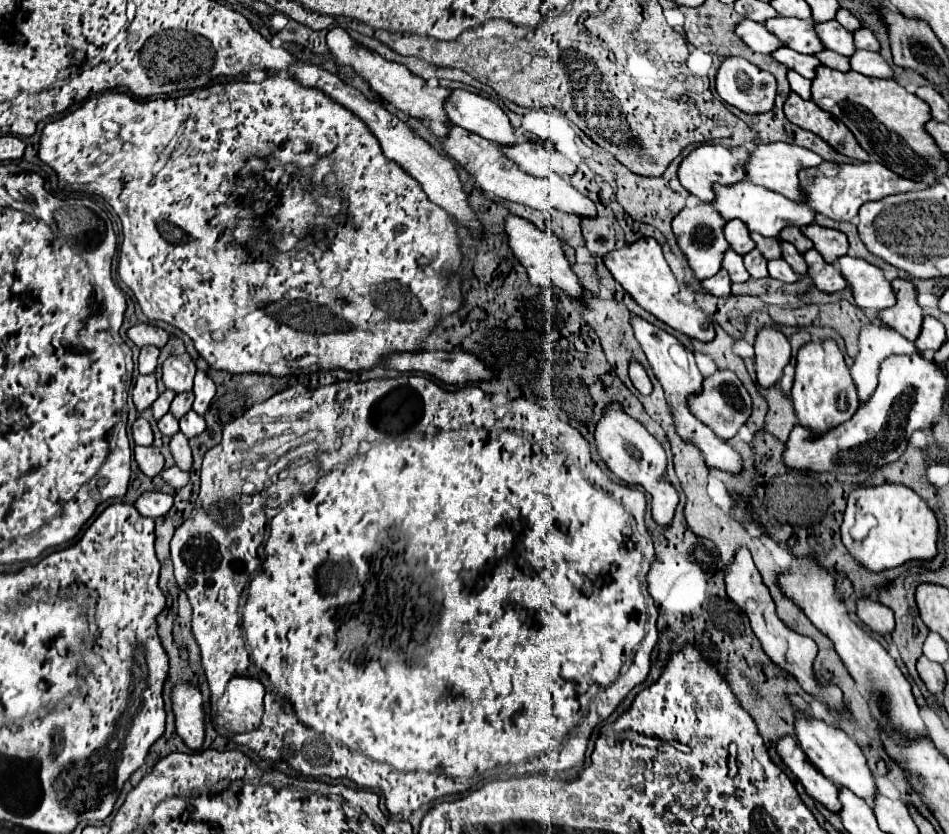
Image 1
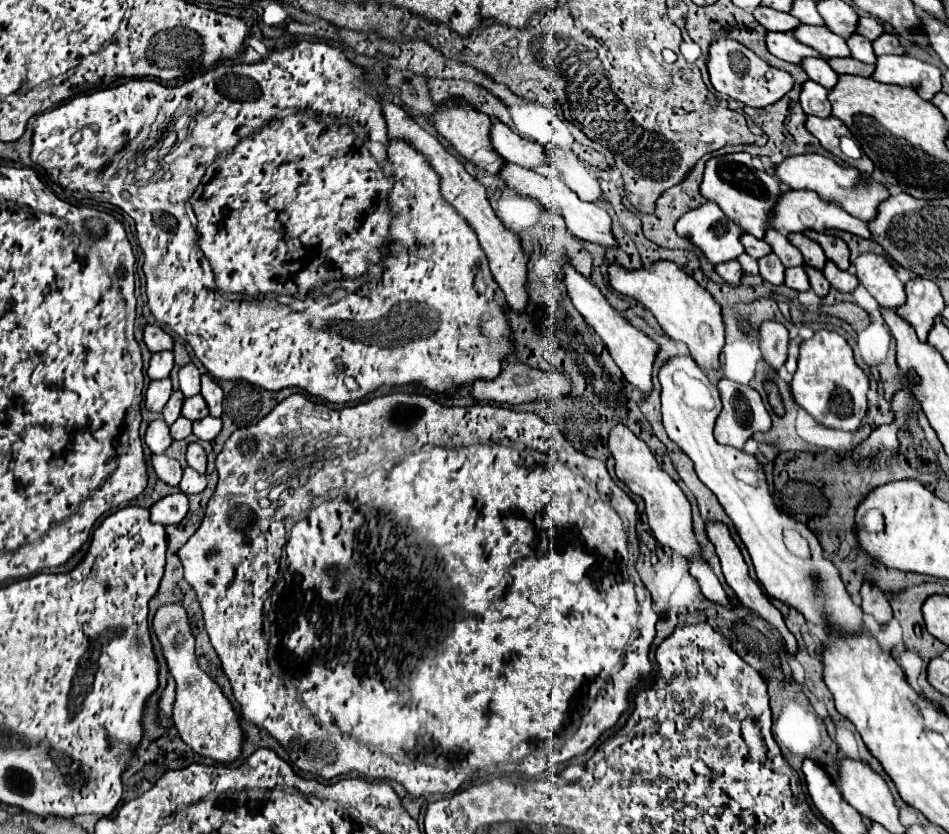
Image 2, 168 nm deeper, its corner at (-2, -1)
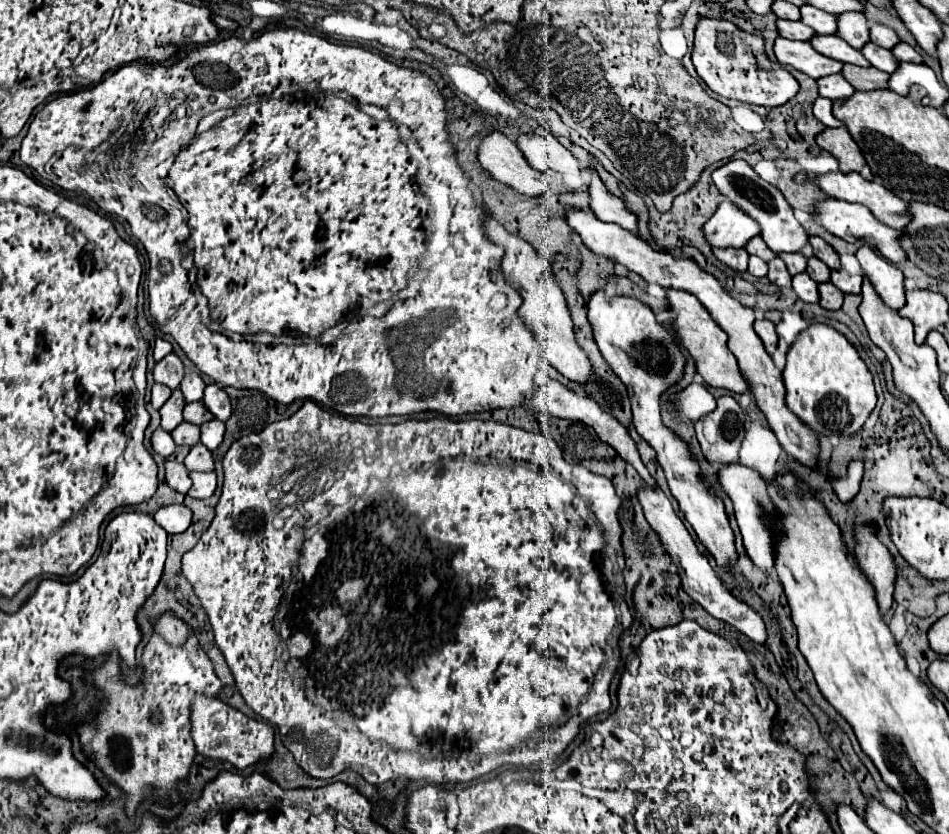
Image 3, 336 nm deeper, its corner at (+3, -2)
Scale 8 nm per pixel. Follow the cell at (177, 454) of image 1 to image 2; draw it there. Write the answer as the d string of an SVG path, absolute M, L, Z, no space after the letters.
M194 442L194 444L188 446L188 450L186 450L186 460L188 460L188 466L190 466L190 468L198 470L200 474L206 472L206 452L204 452L204 448L202 448L200 444Z

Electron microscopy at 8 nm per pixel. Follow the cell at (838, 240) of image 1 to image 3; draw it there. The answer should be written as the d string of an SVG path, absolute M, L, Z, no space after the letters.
M811 235L811 237L809 237L809 243L811 243L811 247L813 247L813 255L819 257L829 269L841 269L837 251L835 251L825 239L821 239L821 237L813 237L813 235Z

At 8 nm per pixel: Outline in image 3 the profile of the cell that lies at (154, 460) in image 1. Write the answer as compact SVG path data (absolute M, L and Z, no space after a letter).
M171 459L165 461L165 481L171 489L175 489L179 493L187 493L191 487L191 477L189 477L185 465L171 461Z

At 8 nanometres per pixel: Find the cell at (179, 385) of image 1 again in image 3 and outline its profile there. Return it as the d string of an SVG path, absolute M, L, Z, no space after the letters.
M187 373L181 381L181 387L179 387L185 395L185 401L191 403L191 401L199 401L203 397L203 389L205 389L205 383L203 379L197 375L197 373Z

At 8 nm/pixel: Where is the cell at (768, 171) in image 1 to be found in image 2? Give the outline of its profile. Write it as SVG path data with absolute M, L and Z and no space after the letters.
M802 154L802 156L790 156L776 168L776 178L796 190L814 190L820 194L822 200L838 202L844 210L848 210L852 216L862 218L870 222L876 218L876 206L884 202L890 196L890 190L884 182L864 182L864 174L850 166L840 166L832 158L820 156L820 154Z

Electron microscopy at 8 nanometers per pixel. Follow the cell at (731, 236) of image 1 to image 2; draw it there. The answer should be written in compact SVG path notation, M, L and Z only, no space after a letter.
M744 234L742 236L742 244L744 244L744 248L746 248L746 252L752 256L752 258L762 258L762 256L768 256L770 252L772 252L772 248L764 242L764 240L758 240L758 238L754 238L752 234Z

